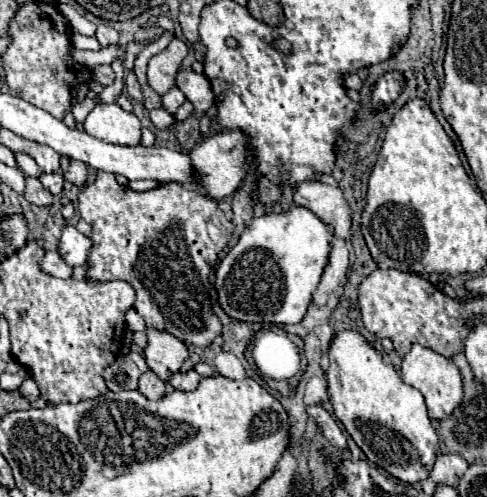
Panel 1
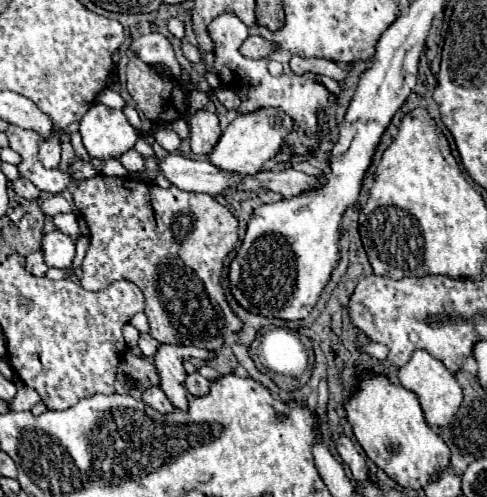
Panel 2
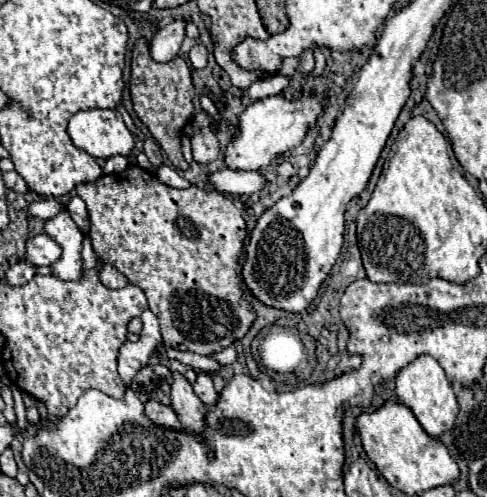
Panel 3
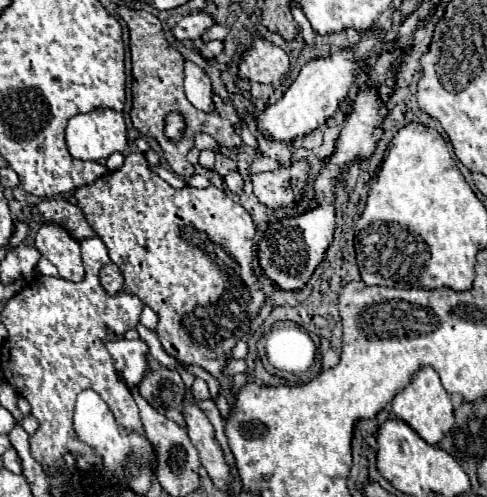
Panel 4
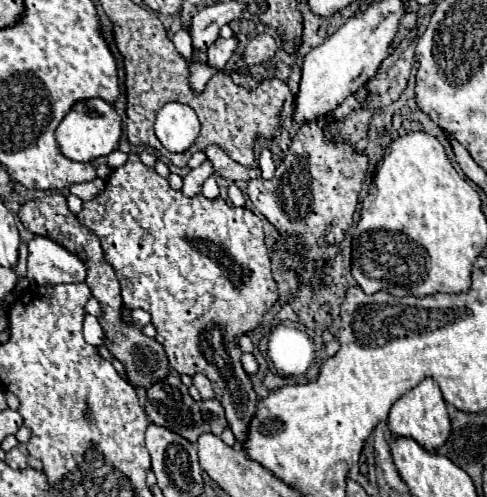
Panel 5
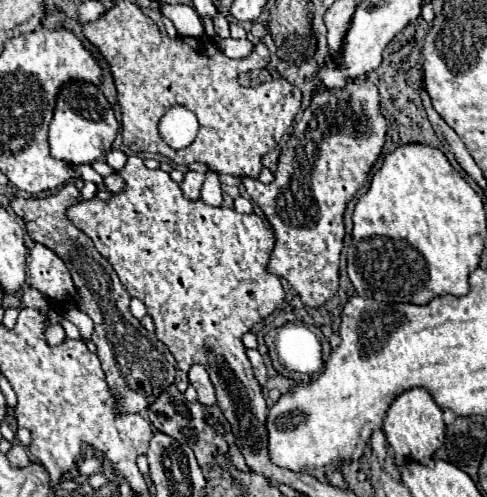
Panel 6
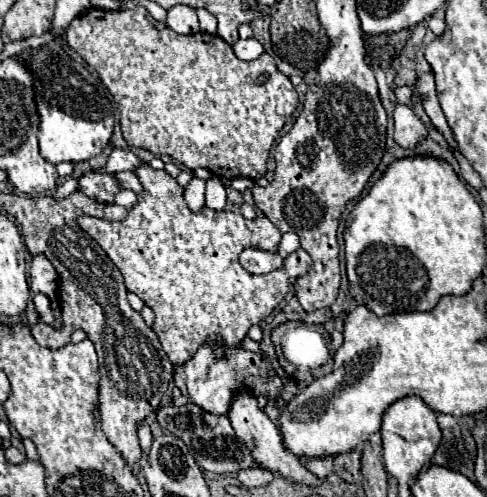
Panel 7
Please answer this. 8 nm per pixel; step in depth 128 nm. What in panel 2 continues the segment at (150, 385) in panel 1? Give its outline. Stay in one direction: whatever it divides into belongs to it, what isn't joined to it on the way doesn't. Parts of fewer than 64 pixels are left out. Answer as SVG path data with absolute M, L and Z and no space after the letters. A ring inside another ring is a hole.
M150 386L150 388L146 388L144 394L142 394L142 400L144 400L144 404L156 408L158 412L172 412L172 408L174 408L174 406L170 404L170 400L166 398L166 394L162 392L160 386Z

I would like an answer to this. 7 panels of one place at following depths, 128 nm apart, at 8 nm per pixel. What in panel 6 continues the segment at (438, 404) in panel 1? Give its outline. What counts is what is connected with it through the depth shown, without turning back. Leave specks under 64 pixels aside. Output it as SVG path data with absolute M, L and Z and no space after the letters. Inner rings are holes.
M410 388L402 392L388 408L382 430L396 452L396 466L402 466L410 458L422 464L432 464L434 452L444 444L444 438L446 438L442 410L426 388Z

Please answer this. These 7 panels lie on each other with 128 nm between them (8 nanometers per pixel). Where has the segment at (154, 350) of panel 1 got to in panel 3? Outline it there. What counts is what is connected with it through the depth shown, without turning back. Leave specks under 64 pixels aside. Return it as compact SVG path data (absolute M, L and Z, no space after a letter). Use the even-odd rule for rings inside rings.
M228 346L228 348L220 350L220 352L214 352L212 358L214 358L220 366L228 366L228 364L232 364L232 362L236 360L236 350L234 350L232 346ZM172 372L170 406L178 414L184 428L188 428L190 432L196 432L196 434L200 434L204 430L206 406L202 404L202 400L196 394L192 394L192 384L180 372Z

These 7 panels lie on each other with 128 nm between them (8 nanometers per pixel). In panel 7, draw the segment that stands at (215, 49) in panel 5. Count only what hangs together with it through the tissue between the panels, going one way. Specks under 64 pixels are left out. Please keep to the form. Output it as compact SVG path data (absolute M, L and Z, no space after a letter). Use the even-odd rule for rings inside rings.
M248 38L248 40L238 40L234 46L234 54L240 58L240 60L256 60L262 52L264 52L264 48L262 48L262 44L258 42L258 40L254 40L254 38Z

